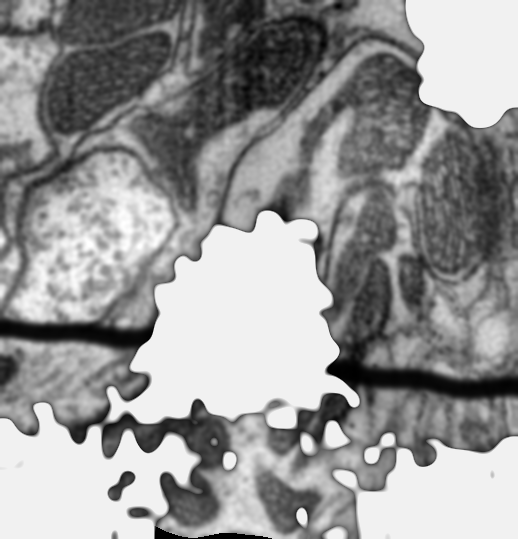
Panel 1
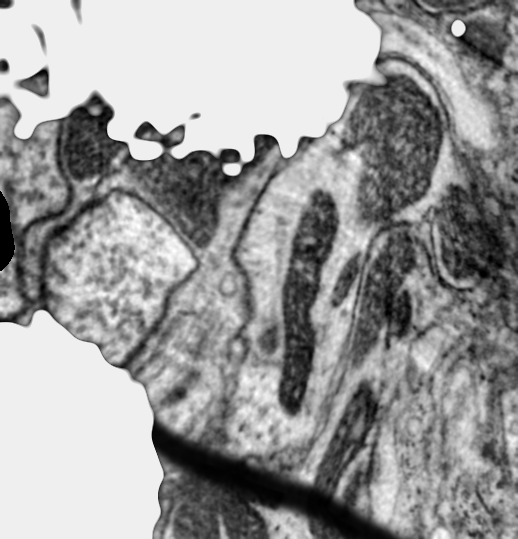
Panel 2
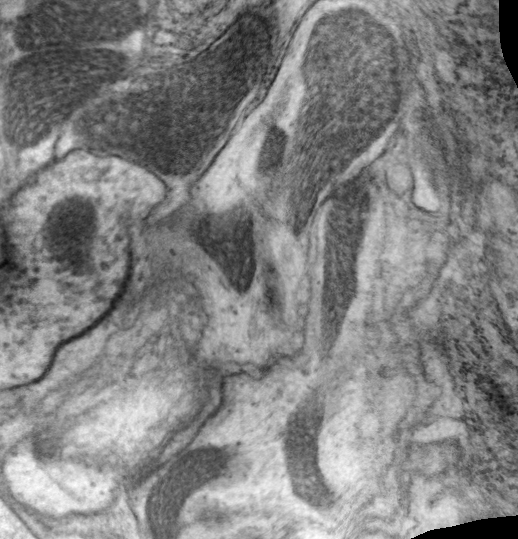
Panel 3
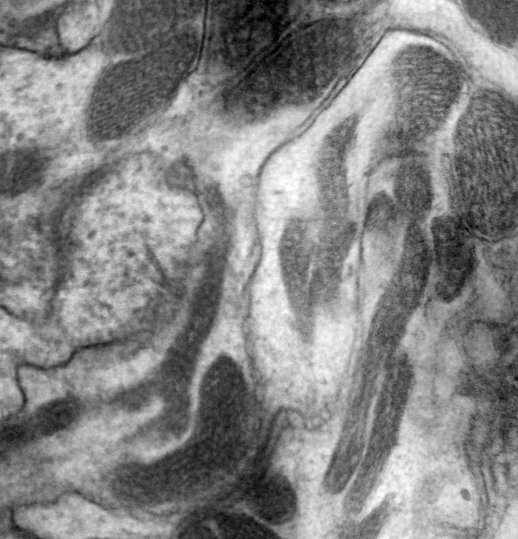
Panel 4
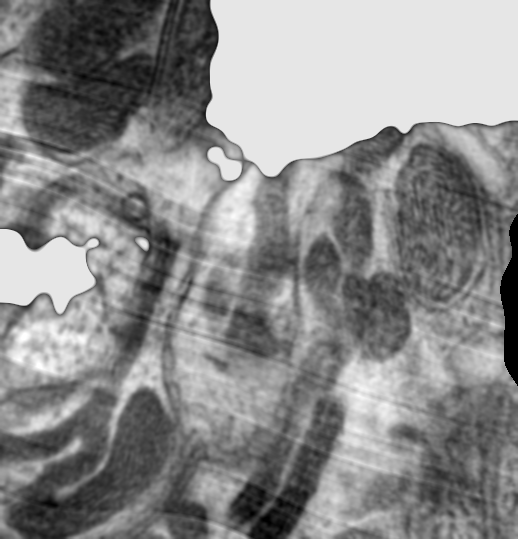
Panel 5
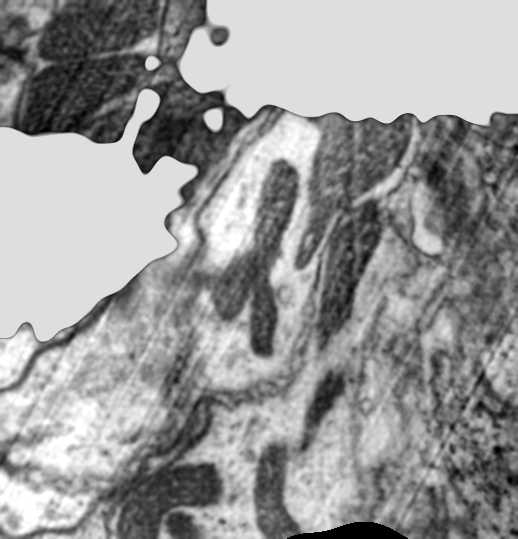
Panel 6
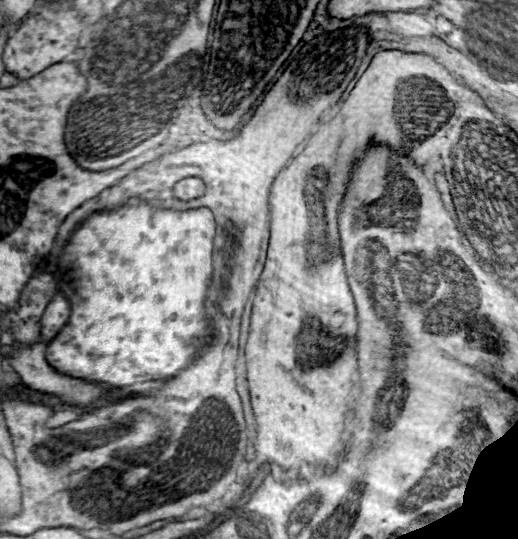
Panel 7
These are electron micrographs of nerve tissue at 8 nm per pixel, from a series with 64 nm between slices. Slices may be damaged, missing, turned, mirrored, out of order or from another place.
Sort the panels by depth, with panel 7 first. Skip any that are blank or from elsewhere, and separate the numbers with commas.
7, 5, 4, 1, 2, 6, 3

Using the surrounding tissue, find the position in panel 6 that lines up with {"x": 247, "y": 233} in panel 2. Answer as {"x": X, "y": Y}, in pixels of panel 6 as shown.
{"x": 218, "y": 199}

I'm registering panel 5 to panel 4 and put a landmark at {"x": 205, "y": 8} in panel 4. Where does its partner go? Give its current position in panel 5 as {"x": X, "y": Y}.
{"x": 161, "y": 39}

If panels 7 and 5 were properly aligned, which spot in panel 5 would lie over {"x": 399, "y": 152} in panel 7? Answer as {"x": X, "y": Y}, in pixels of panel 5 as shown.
{"x": 353, "y": 162}

